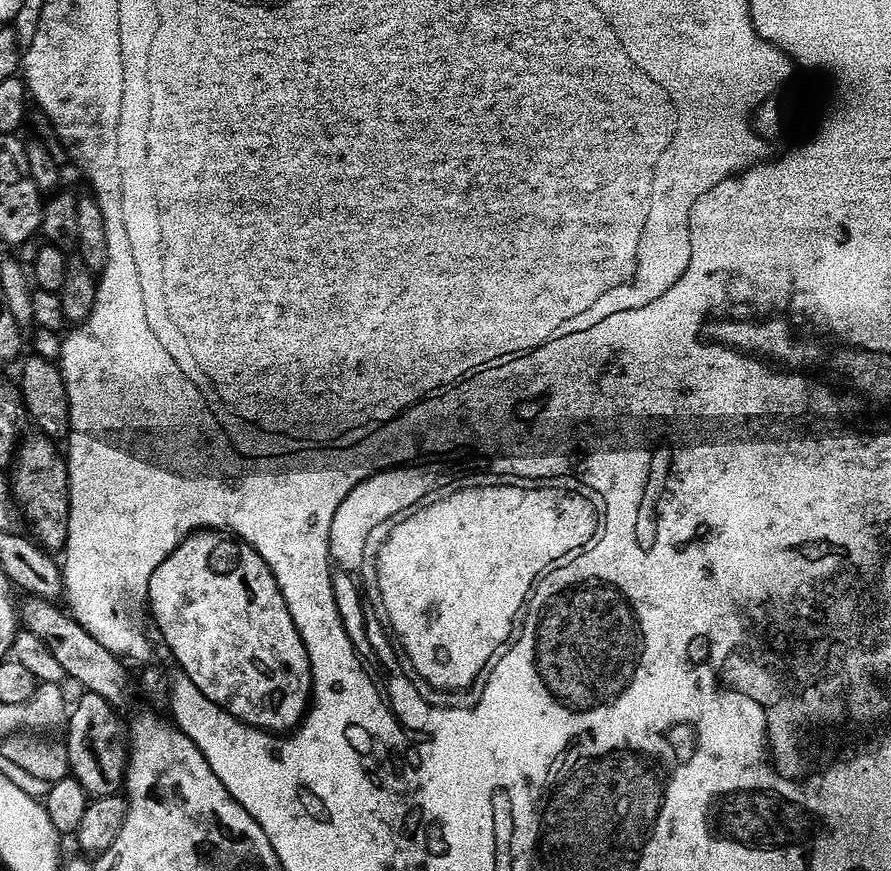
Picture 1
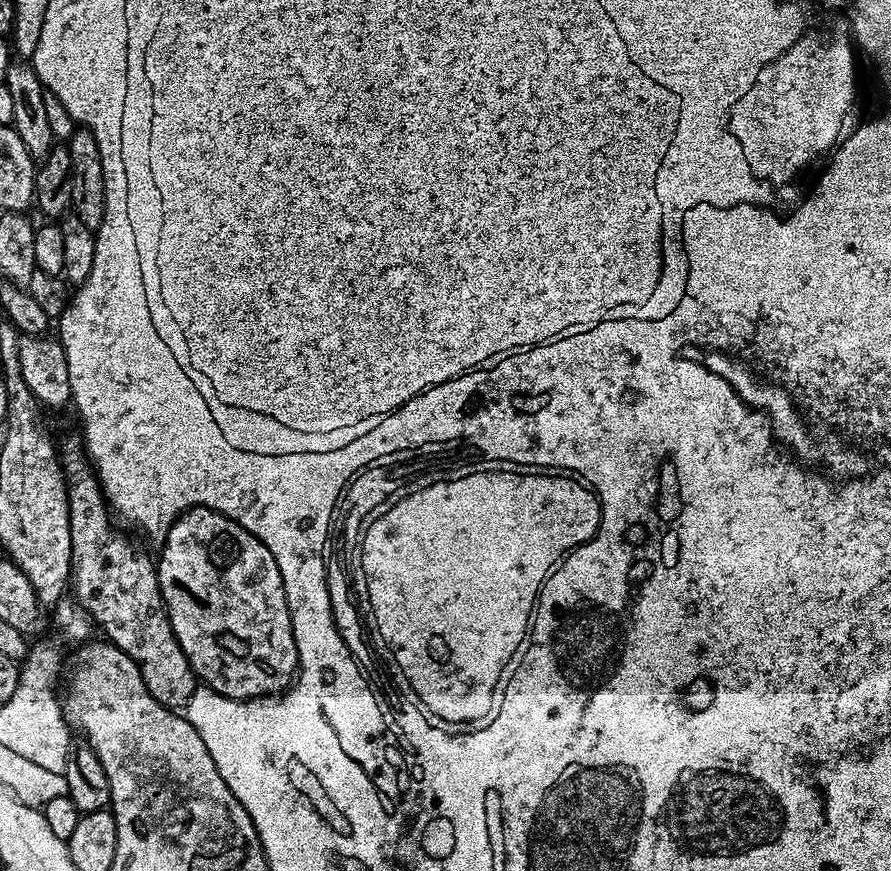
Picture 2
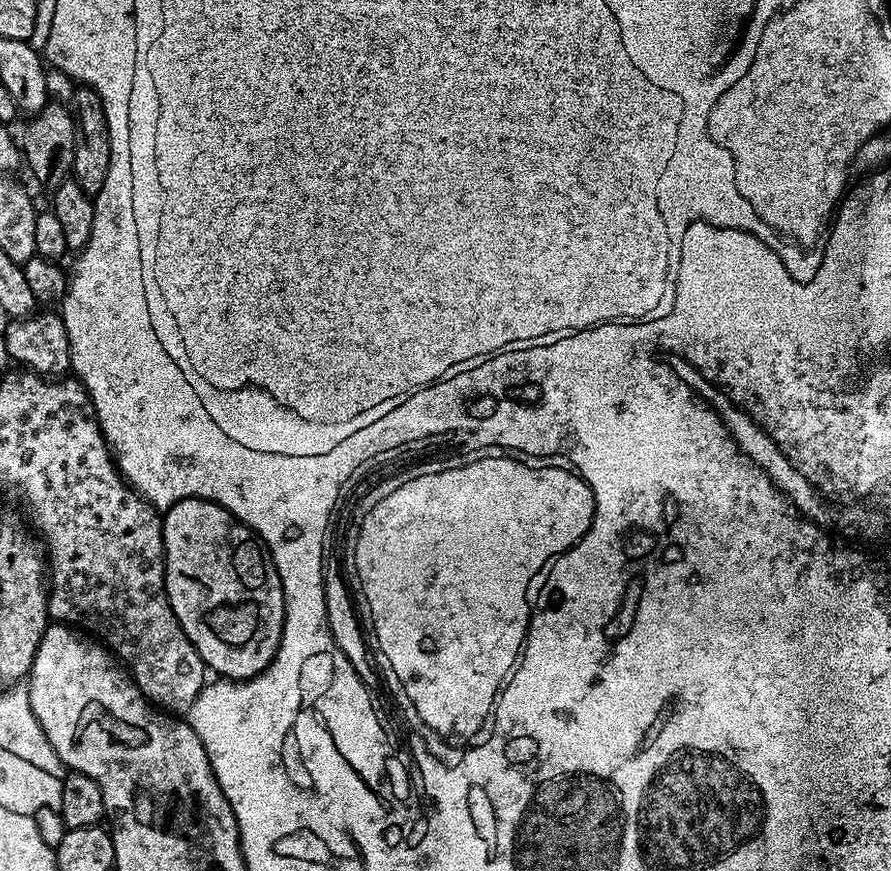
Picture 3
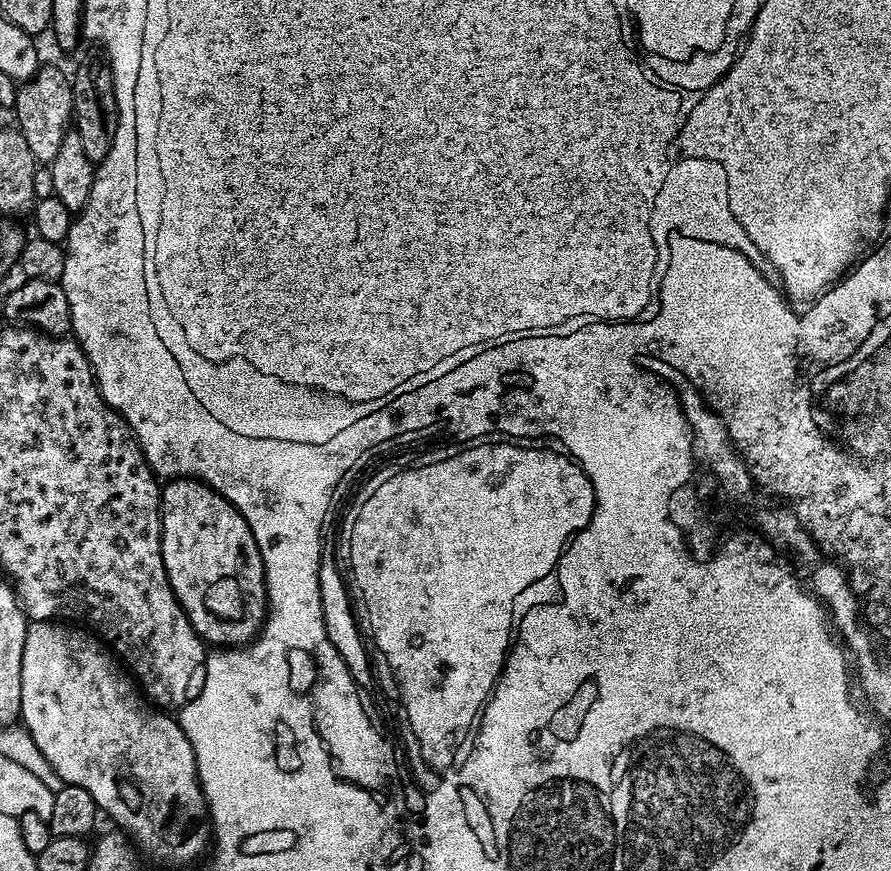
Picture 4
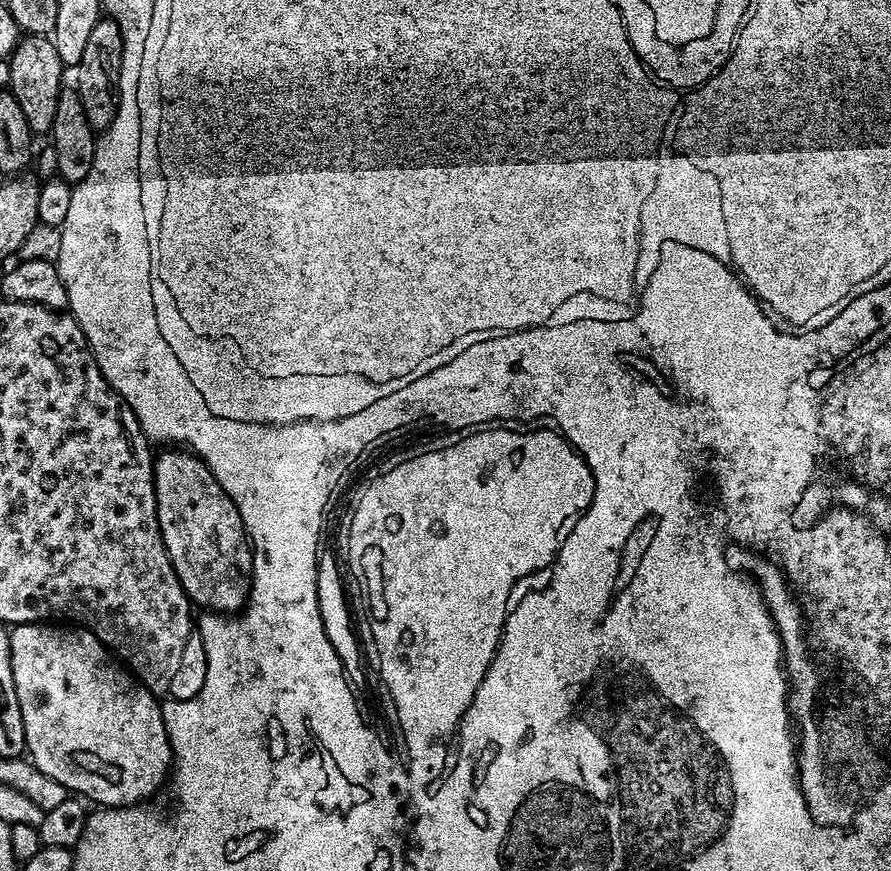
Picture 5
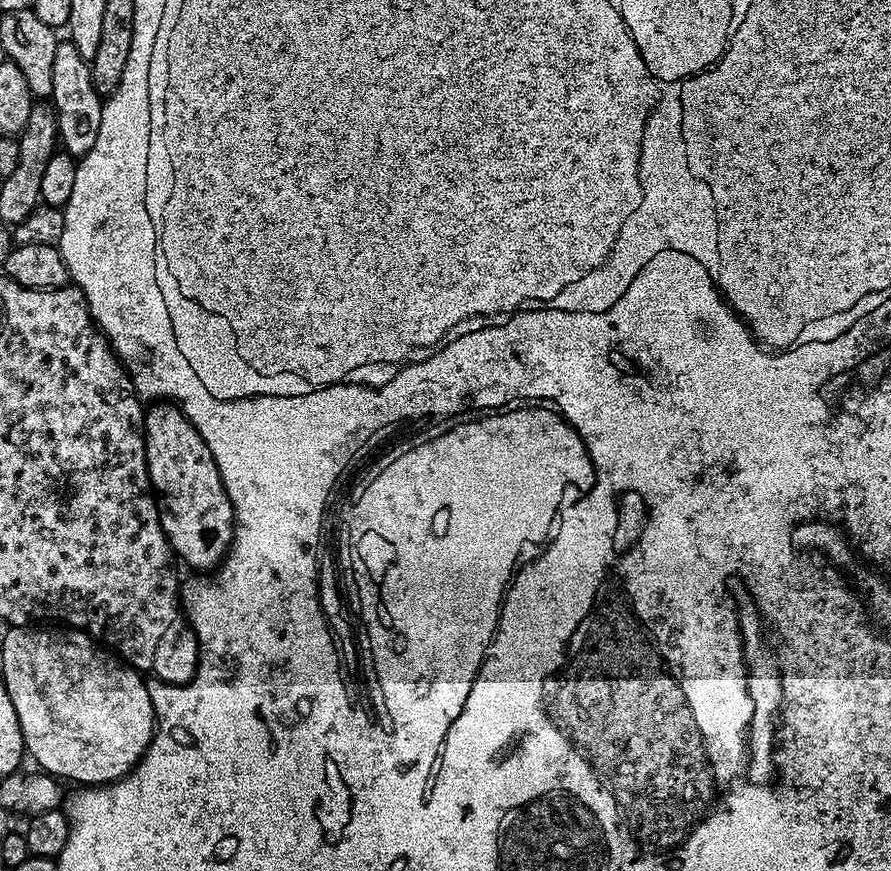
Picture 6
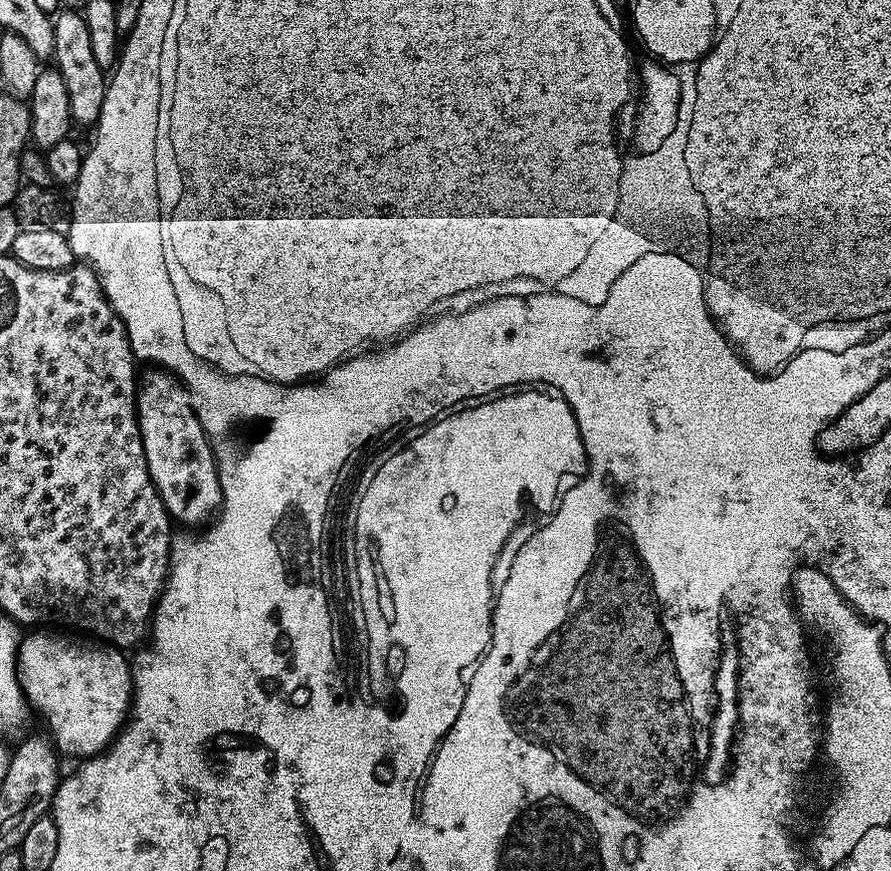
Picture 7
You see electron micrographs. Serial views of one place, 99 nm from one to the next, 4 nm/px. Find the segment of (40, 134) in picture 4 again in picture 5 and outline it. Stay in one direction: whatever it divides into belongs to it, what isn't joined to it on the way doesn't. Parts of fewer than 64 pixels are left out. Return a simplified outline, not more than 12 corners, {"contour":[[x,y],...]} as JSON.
{"contour":[[47,36],[8,60],[10,95],[34,134],[51,133],[66,66]]}

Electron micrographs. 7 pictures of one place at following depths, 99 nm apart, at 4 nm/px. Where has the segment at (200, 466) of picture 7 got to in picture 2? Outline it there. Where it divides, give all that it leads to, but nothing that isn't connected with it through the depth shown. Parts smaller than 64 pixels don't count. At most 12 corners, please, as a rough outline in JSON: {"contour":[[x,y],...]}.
{"contour":[[191,508],[156,577],[197,681],[231,700],[298,671],[282,574]]}

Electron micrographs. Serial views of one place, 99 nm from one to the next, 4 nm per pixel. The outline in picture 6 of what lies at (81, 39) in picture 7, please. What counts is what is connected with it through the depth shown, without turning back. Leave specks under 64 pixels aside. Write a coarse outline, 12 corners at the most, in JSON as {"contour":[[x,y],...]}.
{"contour":[[68,38],[54,50],[59,147],[90,154],[104,100]]}

